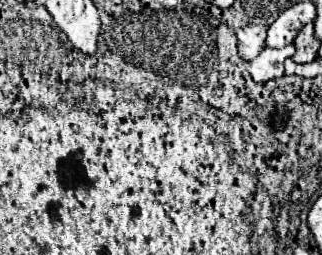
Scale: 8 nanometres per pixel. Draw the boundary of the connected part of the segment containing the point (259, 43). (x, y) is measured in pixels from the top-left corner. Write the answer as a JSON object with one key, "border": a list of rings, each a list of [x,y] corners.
{"border":[[[247,25],[247,27],[237,29],[239,55],[245,61],[255,59],[265,47],[265,35],[267,35],[267,27],[265,25]]]}

